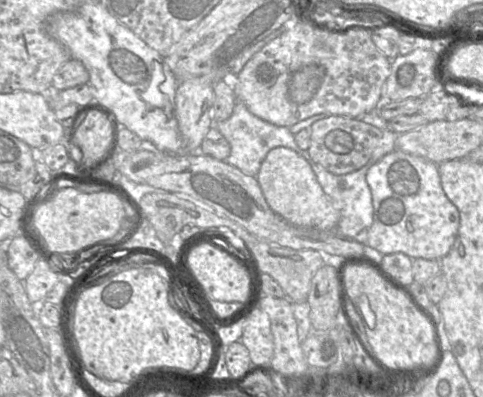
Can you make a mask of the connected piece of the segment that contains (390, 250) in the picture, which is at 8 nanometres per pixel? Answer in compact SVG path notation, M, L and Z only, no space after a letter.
M395 149L368 170L366 181L373 201L368 246L383 255L403 253L411 259L441 260L448 254L459 230L460 213L442 188L438 164Z

